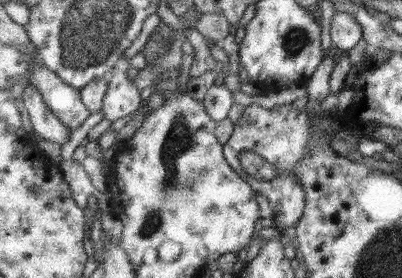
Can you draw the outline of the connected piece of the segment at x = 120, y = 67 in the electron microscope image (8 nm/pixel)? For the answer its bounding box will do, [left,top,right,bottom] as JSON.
[103,57,140,121]

